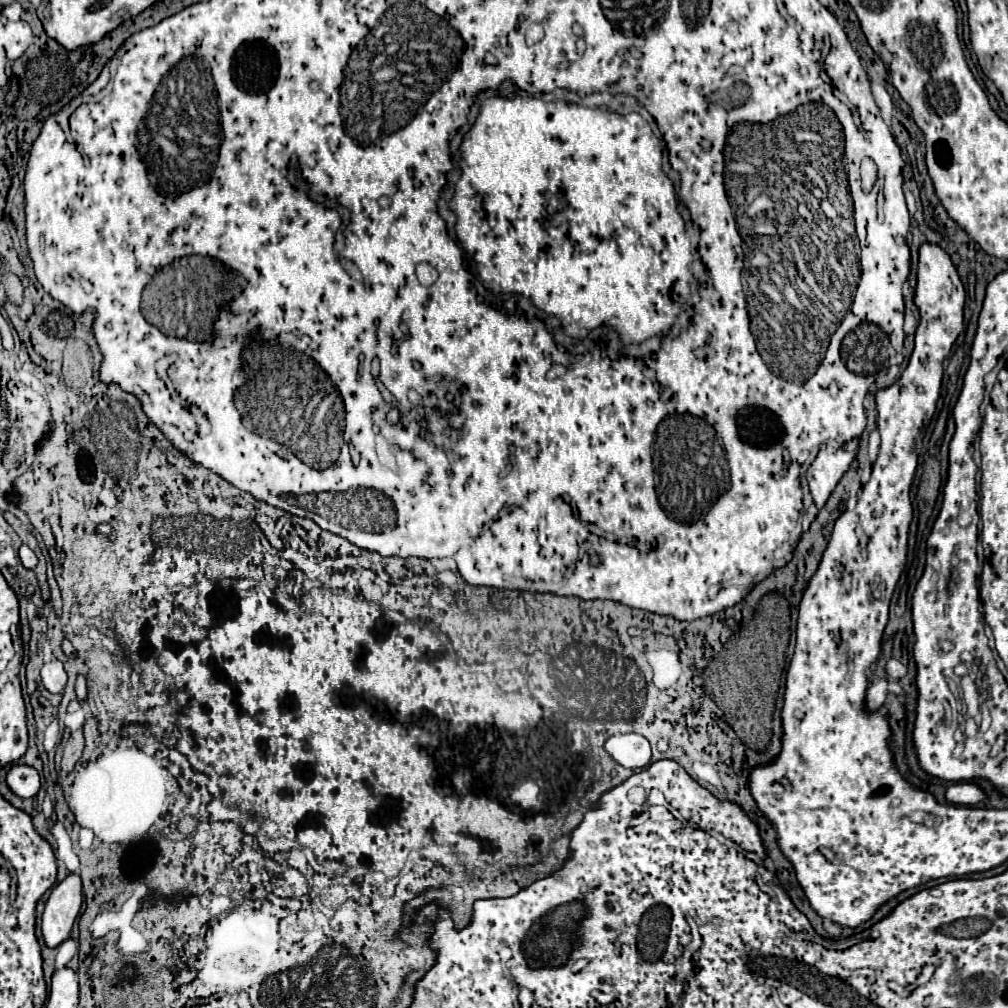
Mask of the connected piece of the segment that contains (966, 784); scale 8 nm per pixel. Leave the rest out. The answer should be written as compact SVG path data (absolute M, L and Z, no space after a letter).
M961 781L961 783L951 785L947 789L945 797L947 797L947 801L951 801L955 805L977 805L987 799L983 789L973 781Z

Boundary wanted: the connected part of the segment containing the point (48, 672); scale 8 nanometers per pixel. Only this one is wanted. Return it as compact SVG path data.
M61 661L45 663L43 669L41 669L41 679L43 679L43 685L45 685L47 691L63 693L63 687L67 683L67 673L65 673Z

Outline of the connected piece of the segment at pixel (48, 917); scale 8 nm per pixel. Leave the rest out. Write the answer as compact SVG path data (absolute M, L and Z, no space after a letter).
M69 875L65 877L49 895L43 911L41 931L47 947L57 947L65 939L69 939L75 917L79 915L83 903L81 895L81 877Z

